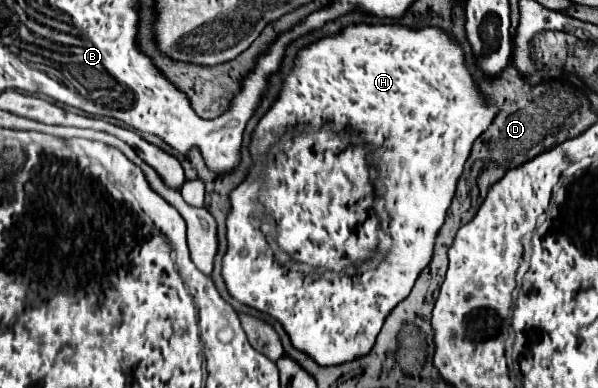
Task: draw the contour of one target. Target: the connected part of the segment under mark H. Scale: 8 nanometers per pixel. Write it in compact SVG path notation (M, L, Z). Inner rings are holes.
M384 24L344 28L340 34L298 52L296 68L286 76L280 98L260 120L252 136L254 146L258 146L262 154L268 150L266 136L282 138L286 132L296 132L294 140L282 144L284 154L280 154L278 148L270 148L272 154L268 152L268 166L264 168L268 186L262 190L262 202L266 202L270 214L266 222L258 216L264 214L264 206L254 202L254 194L242 196L242 188L248 186L238 186L232 192L232 210L230 220L226 222L228 252L222 260L226 270L222 270L222 276L228 292L238 302L276 318L288 332L294 348L310 354L320 366L334 366L368 354L386 316L410 294L412 284L416 282L414 270L420 274L432 258L434 236L444 224L472 142L496 116L496 108L486 104L484 96L476 90L462 58L462 48L450 34L438 28L410 30L406 26ZM366 154L370 154L376 172L372 184L378 196L384 198L388 210L388 220L382 222L382 228L390 236L392 246L378 268L362 274L340 274L342 266L368 260L370 252L378 246L378 222L370 222L374 216L368 216L372 202ZM268 222L276 222L278 230ZM276 250L280 250L282 258L274 254ZM288 254L300 264L312 266L308 272L314 270L314 276L286 268L286 264L294 266L294 260Z

